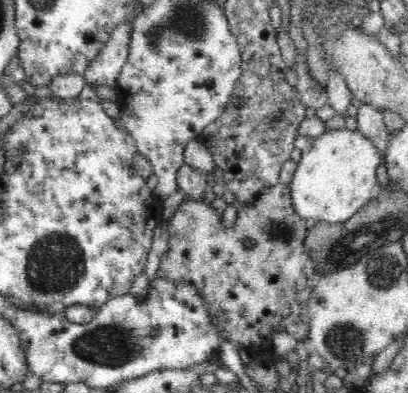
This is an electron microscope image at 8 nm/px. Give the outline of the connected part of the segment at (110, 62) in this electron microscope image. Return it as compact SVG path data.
M123 21L111 33L109 42L101 49L95 60L84 72L86 84L90 87L114 88L128 57L132 25Z

